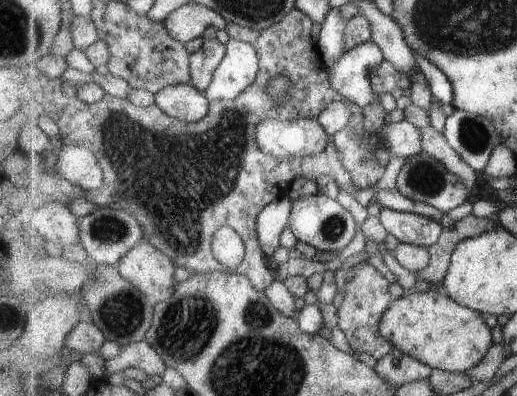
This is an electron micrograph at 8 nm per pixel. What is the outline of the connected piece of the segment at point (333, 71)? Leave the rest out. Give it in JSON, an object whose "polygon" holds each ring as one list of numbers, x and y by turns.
{"polygon":[[372,39,347,50,337,65,327,68,331,87,341,92,347,102,368,109,369,105,373,105,376,94,372,88,370,73,383,60,383,50]]}

